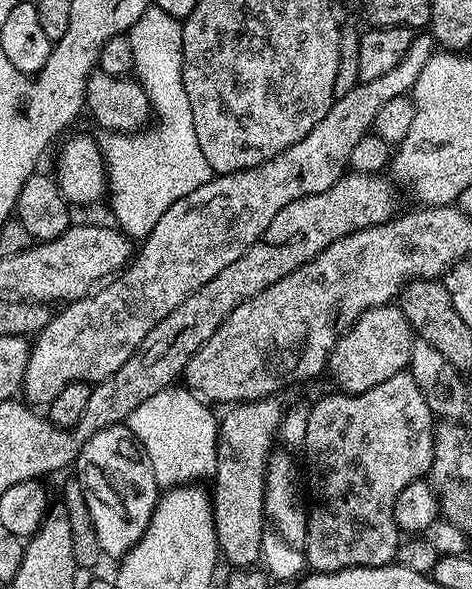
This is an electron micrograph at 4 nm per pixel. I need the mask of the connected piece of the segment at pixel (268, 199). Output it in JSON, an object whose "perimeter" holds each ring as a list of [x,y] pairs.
{"perimeter":[[[416,33],[409,44],[409,52],[405,52],[397,68],[389,68],[389,72],[385,72],[385,76],[377,76],[377,80],[360,81],[353,92],[345,92],[343,98],[336,98],[327,115],[297,144],[260,166],[212,177],[201,188],[189,192],[189,196],[177,200],[177,204],[173,204],[173,208],[169,208],[169,212],[165,212],[165,216],[161,216],[161,220],[153,224],[153,232],[142,239],[140,246],[143,247],[134,251],[131,261],[118,274],[87,297],[66,303],[60,309],[63,311],[60,314],[58,311],[49,325],[41,333],[34,335],[30,343],[31,355],[27,357],[27,367],[23,373],[22,397],[32,407],[46,408],[60,394],[61,388],[69,388],[69,384],[98,384],[113,376],[113,372],[117,372],[117,368],[121,368],[121,364],[125,364],[125,360],[129,360],[129,356],[137,352],[145,336],[153,332],[156,324],[165,320],[165,316],[169,316],[169,312],[173,312],[177,304],[193,296],[197,288],[209,284],[209,280],[213,280],[217,272],[229,268],[233,260],[240,258],[263,235],[265,228],[269,228],[273,216],[277,216],[277,212],[281,212],[285,204],[293,204],[293,200],[325,192],[325,188],[333,188],[333,184],[337,184],[337,180],[348,173],[349,156],[353,153],[357,140],[361,140],[361,136],[365,136],[374,127],[377,112],[381,112],[381,108],[389,100],[410,95],[417,84],[417,76],[421,76],[425,64],[429,64],[436,52],[437,43],[430,33]]]}

